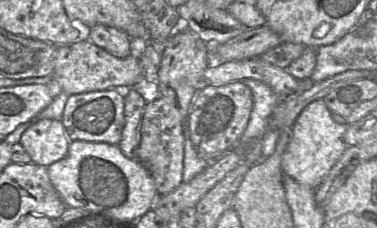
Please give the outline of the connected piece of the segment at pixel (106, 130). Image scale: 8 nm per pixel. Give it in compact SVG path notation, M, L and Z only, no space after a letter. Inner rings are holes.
M115 89L70 95L61 121L70 141L118 145L124 127L124 98Z

